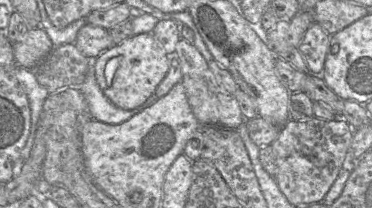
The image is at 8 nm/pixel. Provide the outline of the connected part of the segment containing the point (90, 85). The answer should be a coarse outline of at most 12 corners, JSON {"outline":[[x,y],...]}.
{"outline":[[90,64],[78,88],[93,119],[120,124],[159,99],[153,94],[135,109],[124,110],[107,99]]}

